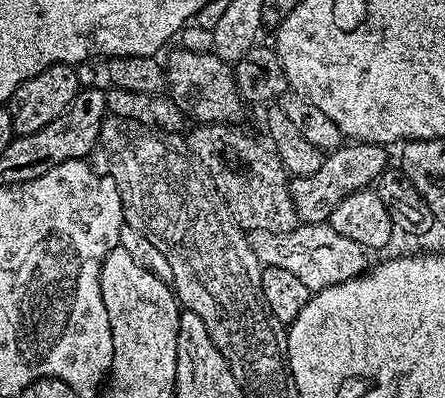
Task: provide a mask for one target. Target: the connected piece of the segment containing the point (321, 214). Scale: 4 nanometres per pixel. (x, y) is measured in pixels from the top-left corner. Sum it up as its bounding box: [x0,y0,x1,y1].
[291,143,388,225]

